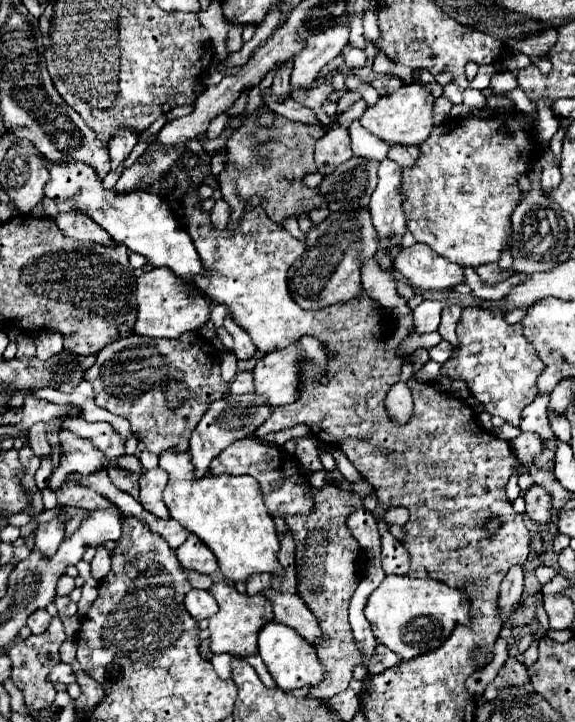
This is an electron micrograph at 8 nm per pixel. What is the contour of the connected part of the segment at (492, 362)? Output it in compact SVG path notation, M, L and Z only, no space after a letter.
M464 307L456 327L458 349L442 367L446 377L466 381L470 393L486 405L490 415L498 415L514 427L520 423L522 409L534 401L536 377L544 371L534 345L524 337L522 329L520 323L506 323L504 311L500 309Z

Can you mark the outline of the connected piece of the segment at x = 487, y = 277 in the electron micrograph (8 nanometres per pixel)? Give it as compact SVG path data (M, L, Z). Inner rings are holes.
M498 263L482 265L482 267L478 267L478 269L476 269L476 273L482 277L482 281L484 281L484 283L490 283L490 285L500 283L500 281L504 281L504 279L508 277L508 273L502 273L502 271L498 269Z

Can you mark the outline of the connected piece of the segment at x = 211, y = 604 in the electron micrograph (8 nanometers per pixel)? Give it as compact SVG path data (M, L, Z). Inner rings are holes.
M190 589L190 591L186 593L184 605L186 605L186 611L188 611L196 621L208 619L208 617L212 617L212 615L218 611L218 603L216 603L214 597L212 597L208 591L204 591L204 589Z

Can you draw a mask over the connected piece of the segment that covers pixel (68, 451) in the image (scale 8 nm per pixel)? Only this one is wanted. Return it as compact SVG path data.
M60 433L60 447L62 447L62 459L58 469L52 472L49 488L54 490L66 480L68 473L94 473L102 469L102 453L92 447L88 439L76 437L72 433Z

